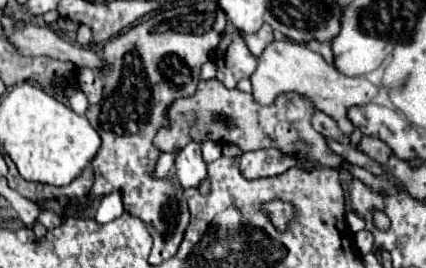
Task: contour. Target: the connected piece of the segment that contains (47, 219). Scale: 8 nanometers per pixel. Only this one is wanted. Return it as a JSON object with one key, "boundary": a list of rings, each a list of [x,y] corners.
{"boundary":[[[47,210],[47,212],[41,212],[41,214],[39,214],[39,222],[41,222],[47,230],[53,230],[53,228],[57,228],[57,226],[63,224],[63,218],[61,218],[59,214],[55,214],[53,210]]]}

